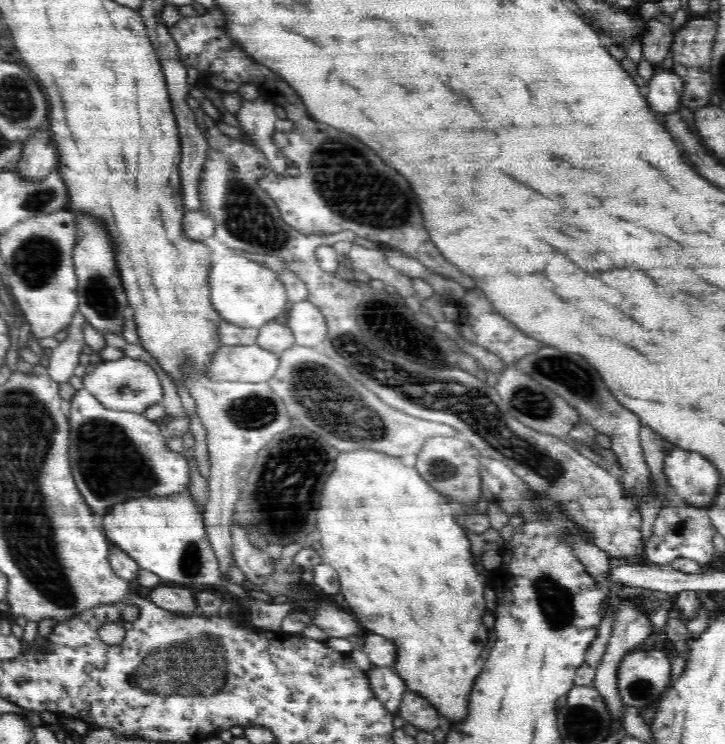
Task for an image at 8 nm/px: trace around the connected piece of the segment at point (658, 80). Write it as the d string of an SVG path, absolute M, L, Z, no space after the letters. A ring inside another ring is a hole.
M657 65L653 77L648 81L647 101L656 118L678 114L683 98L683 80L673 69L664 70Z

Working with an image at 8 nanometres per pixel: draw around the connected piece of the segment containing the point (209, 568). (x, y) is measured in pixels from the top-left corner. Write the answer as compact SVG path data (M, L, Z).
M188 491L172 494L172 496L130 498L118 506L112 506L110 514L106 514L102 520L104 520L106 538L114 545L122 546L122 550L126 550L126 554L130 554L130 558L134 558L142 568L154 571L154 574L157 574L164 583L178 586L183 584L214 584L224 586L224 590L229 589L230 594L238 599L250 598L241 585L224 579L217 554L214 553L208 535L206 535L203 513L200 512L196 501L193 500Z

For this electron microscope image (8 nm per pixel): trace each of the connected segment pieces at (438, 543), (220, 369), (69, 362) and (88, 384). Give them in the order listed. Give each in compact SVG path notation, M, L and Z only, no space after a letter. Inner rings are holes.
M358 449L350 452L340 452L337 457L334 472L328 476L328 482L324 484L322 502L318 510L318 530L322 534L322 554L326 556L326 562L338 572L340 576L340 588L342 594L352 610L352 614L362 622L364 628L386 636L394 642L398 648L396 658L396 674L406 682L406 686L412 692L418 692L422 698L426 698L440 716L448 718L450 724L460 724L468 716L468 696L472 692L472 686L478 678L478 674L484 668L484 662L490 654L488 646L488 628L482 624L482 616L486 614L486 604L482 596L484 590L484 578L476 576L476 566L472 564L472 552L470 551L470 540L466 538L466 528L460 527L456 521L455 506L446 503L445 498L440 495L422 476L413 468L402 464L400 457L389 455L368 449Z
M258 344L222 345L209 365L209 379L222 382L267 382L276 374L280 358L274 351Z
M77 312L69 335L51 350L49 366L45 370L57 383L64 384L74 376L74 369L80 364L80 354L87 350L82 333L84 324L86 324L85 318Z
M127 356L112 361L102 360L82 377L82 382L83 388L108 410L143 414L146 408L158 404L164 396L164 388L156 370L144 361Z

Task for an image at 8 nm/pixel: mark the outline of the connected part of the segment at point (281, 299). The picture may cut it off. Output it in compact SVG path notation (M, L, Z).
M216 240L210 241L213 263L210 266L210 301L223 319L238 326L259 329L267 322L284 318L291 302L284 283L271 268L248 260Z

